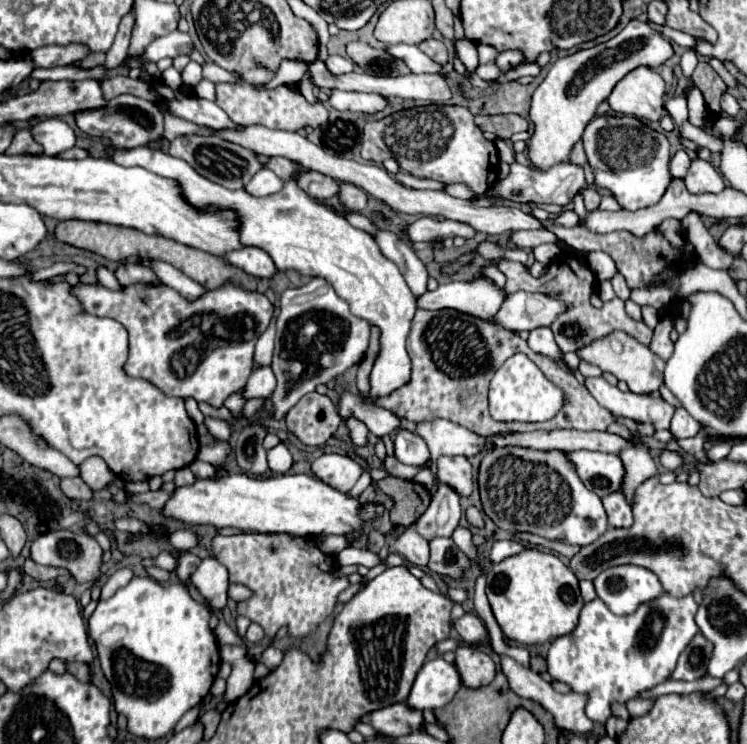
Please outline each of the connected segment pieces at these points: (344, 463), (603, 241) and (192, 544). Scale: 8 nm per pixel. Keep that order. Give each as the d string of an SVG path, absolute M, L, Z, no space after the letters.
M322 454L312 462L312 472L322 482L334 488L344 488L348 492L360 478L362 466L342 454Z
M554 220L544 222L542 228L550 230L560 242L564 242L566 246L570 246L574 252L578 252L582 256L590 254L590 252L606 252L614 260L616 268L622 272L622 276L626 278L630 288L646 288L646 290L650 290L652 288L652 278L656 274L664 272L672 264L678 264L684 256L688 256L688 258L696 256L694 246L688 240L684 240L684 248L676 248L658 230L652 230L646 236L638 238L638 236L632 236L630 232L624 232L624 230L622 232L610 232L610 234L596 234L596 232L590 232L586 226L568 228L568 226L556 224Z
M176 530L168 536L168 544L176 552L188 552L188 550L200 546L200 536L194 530Z

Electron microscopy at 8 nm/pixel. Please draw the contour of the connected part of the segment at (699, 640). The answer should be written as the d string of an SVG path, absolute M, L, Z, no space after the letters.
M696 634L686 650L680 654L676 668L670 674L670 680L698 680L706 674L706 664L710 660L712 646L704 636Z

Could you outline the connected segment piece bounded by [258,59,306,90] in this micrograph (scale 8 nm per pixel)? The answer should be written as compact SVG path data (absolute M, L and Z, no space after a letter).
M283 60L281 63L280 72L266 84L260 84L258 88L260 90L272 90L272 88L278 88L280 84L286 84L286 82L296 82L304 76L306 72L306 64L300 62L300 60Z

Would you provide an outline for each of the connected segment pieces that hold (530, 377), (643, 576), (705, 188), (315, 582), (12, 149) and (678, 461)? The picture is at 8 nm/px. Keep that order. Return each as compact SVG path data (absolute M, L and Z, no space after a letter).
M514 354L508 358L502 368L494 374L490 382L490 414L494 420L524 420L524 422L542 422L556 416L564 404L564 394L556 388L540 368L524 354Z
M634 564L604 570L596 580L596 594L614 614L632 614L640 604L662 594L660 580L648 568Z
M696 158L690 164L690 170L684 178L684 184L686 184L688 192L692 192L692 194L706 194L706 192L718 194L726 188L722 176L712 166L708 166L708 162L704 162L700 158Z
M238 534L212 540L212 552L230 572L230 582L248 586L254 596L238 604L238 614L260 624L266 636L274 638L280 626L290 628L290 636L302 638L326 620L336 604L338 594L348 588L348 578L334 578L334 558L314 548L310 538L292 540L288 534Z
M22 128L14 134L14 140L8 146L6 154L42 154L42 148L34 142L30 128Z
M664 448L664 450L662 450L660 462L662 462L662 466L668 468L668 470L678 470L678 468L686 466L686 458L684 458L678 450L670 450L670 448Z

